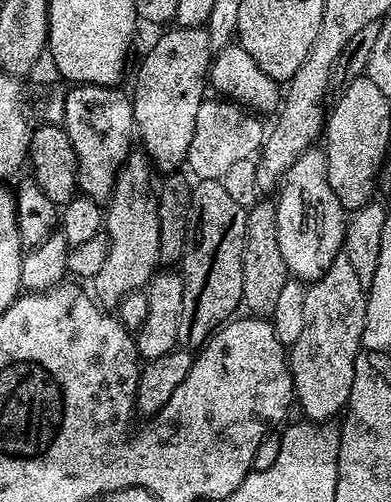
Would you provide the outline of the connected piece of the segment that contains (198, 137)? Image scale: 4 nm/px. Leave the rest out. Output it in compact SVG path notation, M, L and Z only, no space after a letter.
M222 97L204 98L201 109L197 109L197 125L193 129L193 141L189 141L185 158L191 166L190 174L196 180L222 179L223 174L236 161L252 158L262 148L265 138L265 126L258 114L244 109L238 103Z

